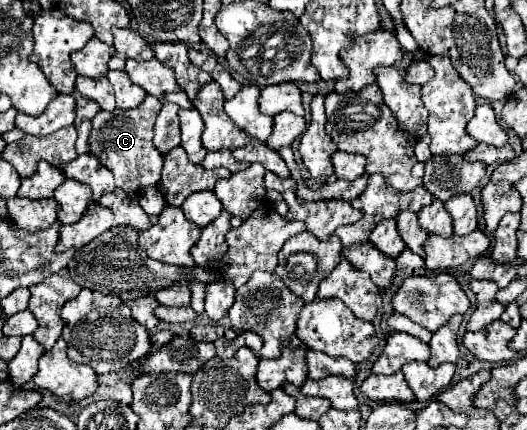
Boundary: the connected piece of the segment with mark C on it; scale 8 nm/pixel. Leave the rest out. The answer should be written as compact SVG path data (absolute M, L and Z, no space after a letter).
M148 94L138 108L122 110L118 114L118 120L104 120L102 110L94 116L88 146L90 146L90 152L98 158L98 162L102 162L102 166L106 166L114 174L118 188L136 192L160 180L164 158L152 144L152 128L160 108L162 108L160 100Z

